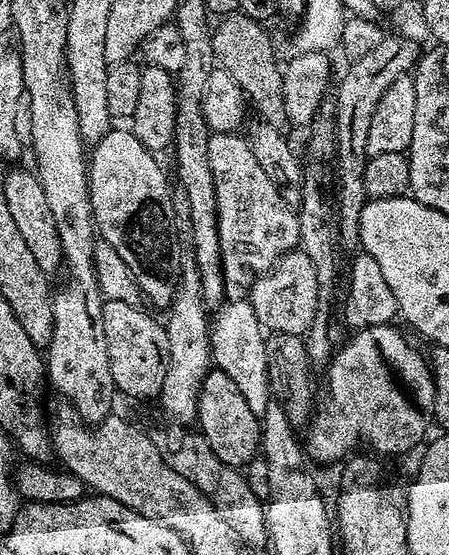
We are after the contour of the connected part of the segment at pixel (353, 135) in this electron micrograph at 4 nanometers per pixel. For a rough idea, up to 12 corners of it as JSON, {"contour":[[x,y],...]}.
{"contour":[[391,34],[350,61],[335,92],[337,243],[355,254],[368,202],[369,125],[419,63]]}

